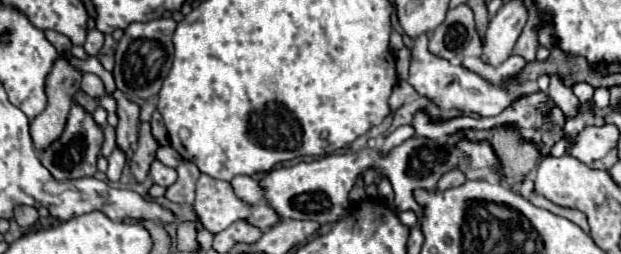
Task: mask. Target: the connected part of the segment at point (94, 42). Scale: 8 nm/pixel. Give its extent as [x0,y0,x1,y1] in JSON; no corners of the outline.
[84,31,104,55]

